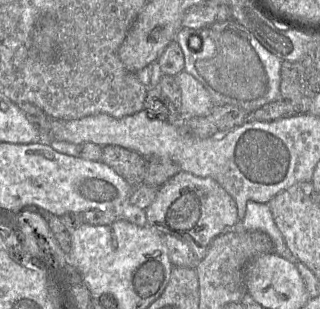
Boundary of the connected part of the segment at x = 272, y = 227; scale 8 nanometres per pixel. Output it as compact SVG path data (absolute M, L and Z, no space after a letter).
M248 201L246 203L245 215L240 221L240 225L246 231L262 231L266 233L273 242L274 253L296 265L298 261L287 248L267 203Z

